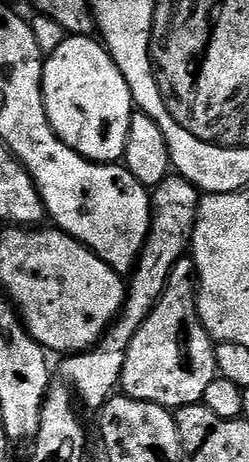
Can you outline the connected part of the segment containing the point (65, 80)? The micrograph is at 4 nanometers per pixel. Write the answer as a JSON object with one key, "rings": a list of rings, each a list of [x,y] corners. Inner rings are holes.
{"rings":[[[68,35],[44,59],[43,101],[53,130],[77,154],[98,164],[122,161],[133,101],[121,70],[98,39]]]}

